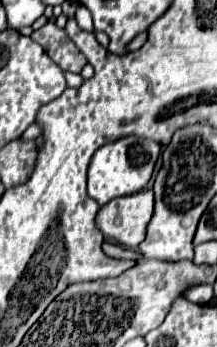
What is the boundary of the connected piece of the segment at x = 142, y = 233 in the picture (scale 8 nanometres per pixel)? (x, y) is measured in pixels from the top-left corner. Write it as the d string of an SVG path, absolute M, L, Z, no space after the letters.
M142 189L136 195L126 195L106 203L96 217L98 229L106 239L128 249L138 249L146 237L148 221L154 213L152 189Z

